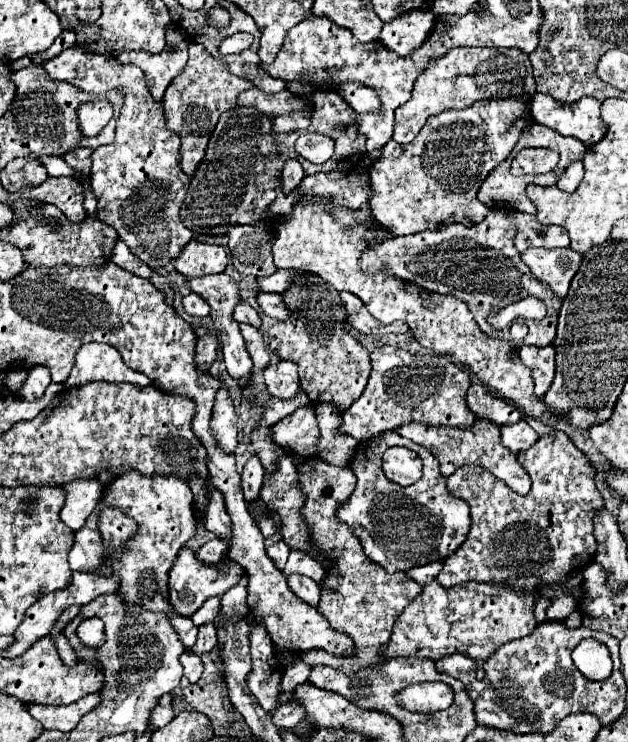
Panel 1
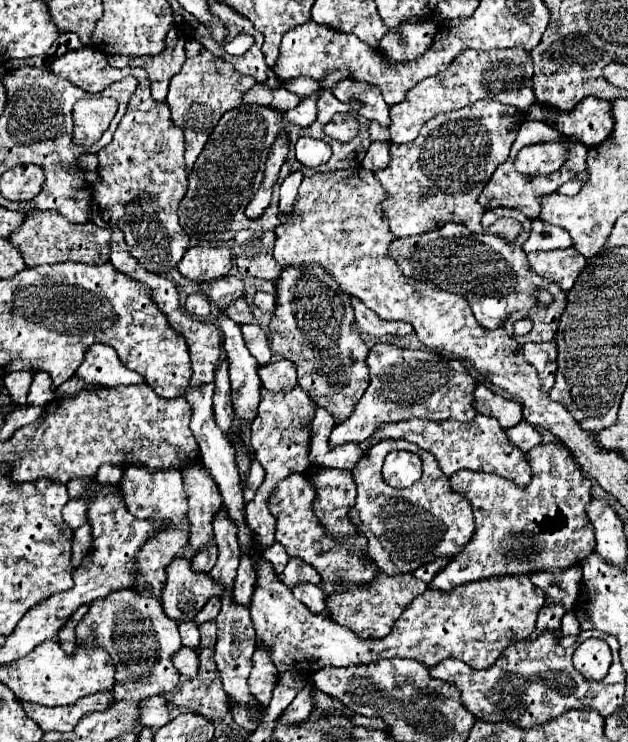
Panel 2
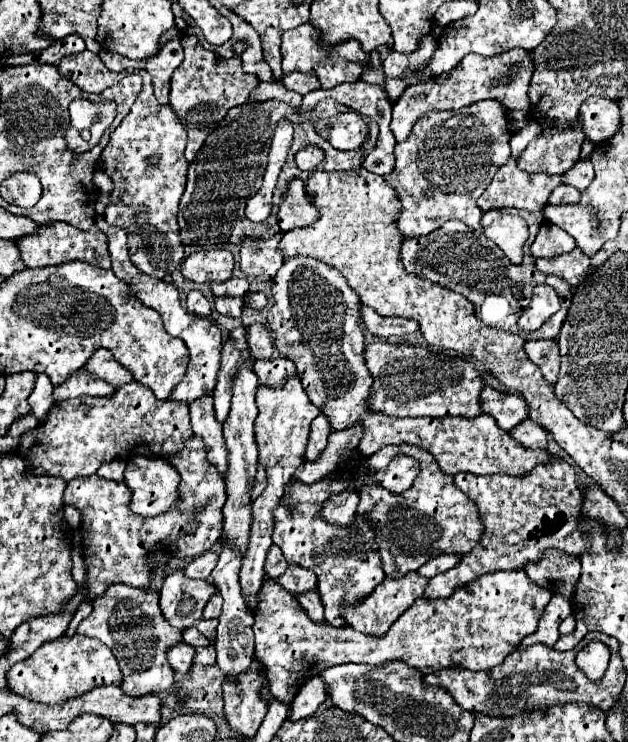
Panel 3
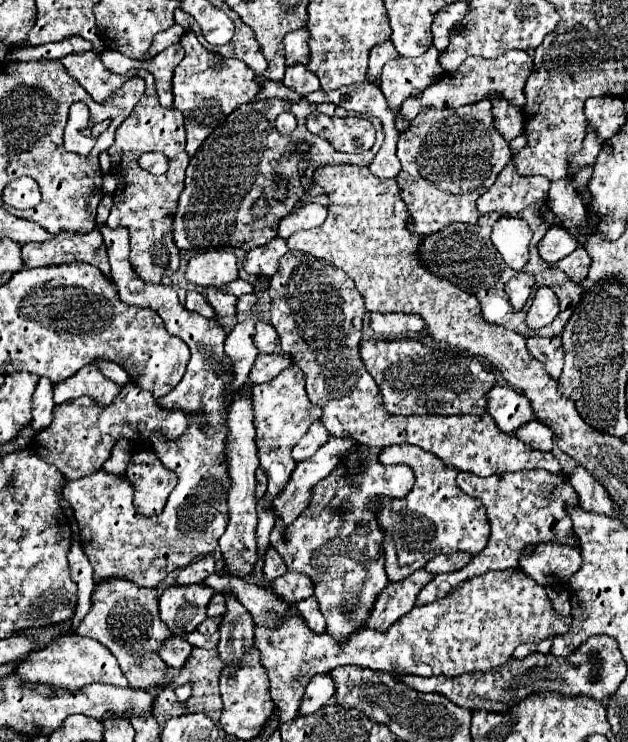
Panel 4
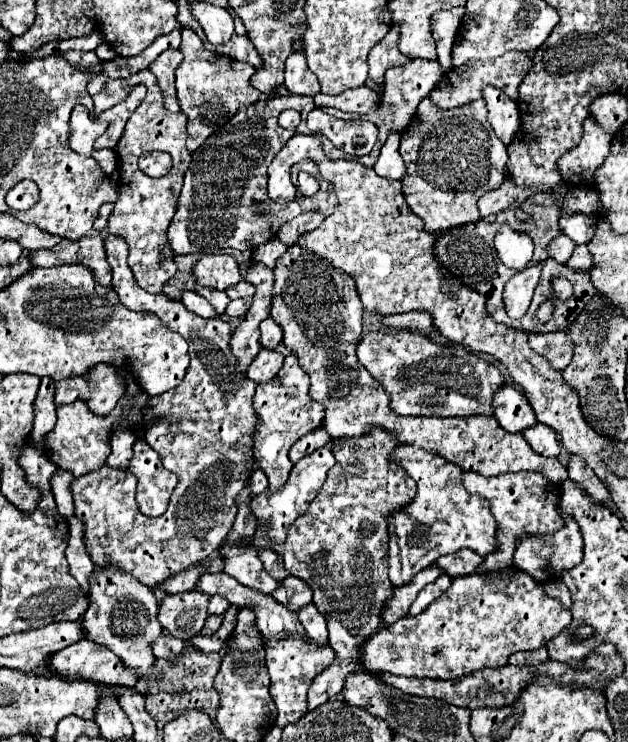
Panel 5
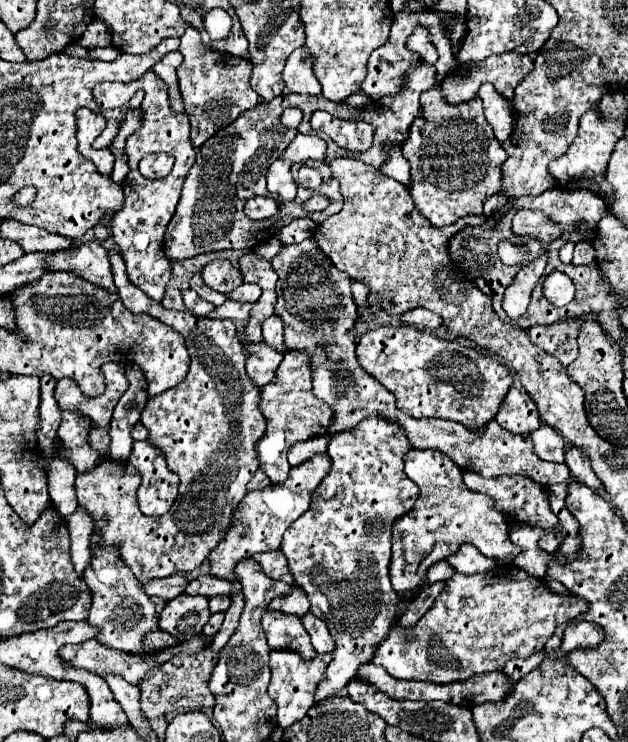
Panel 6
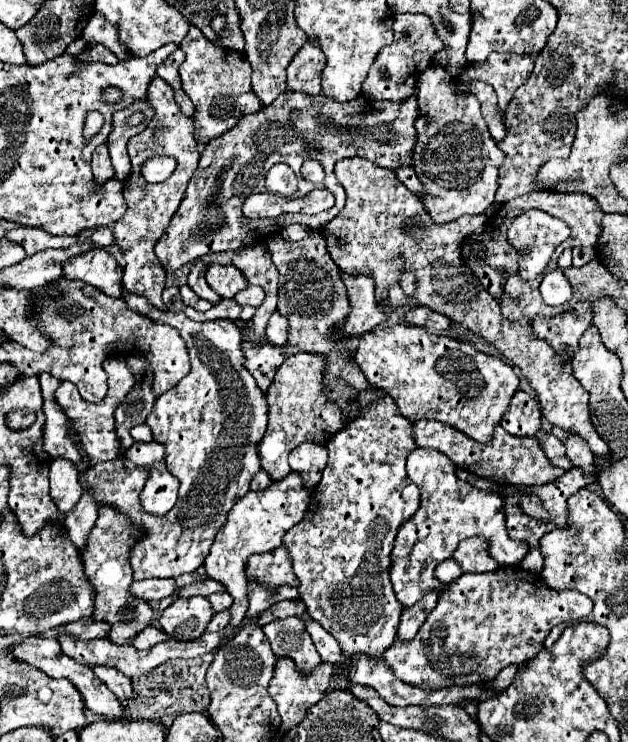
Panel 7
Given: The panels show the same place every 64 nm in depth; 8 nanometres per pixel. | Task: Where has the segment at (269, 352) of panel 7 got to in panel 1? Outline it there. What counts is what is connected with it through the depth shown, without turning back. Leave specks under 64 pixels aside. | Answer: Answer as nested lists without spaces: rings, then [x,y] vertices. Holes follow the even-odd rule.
[[[290,360],[272,362],[270,368],[264,370],[264,380],[266,380],[268,392],[280,400],[290,400],[300,390],[298,370],[296,370],[296,364],[292,364]]]

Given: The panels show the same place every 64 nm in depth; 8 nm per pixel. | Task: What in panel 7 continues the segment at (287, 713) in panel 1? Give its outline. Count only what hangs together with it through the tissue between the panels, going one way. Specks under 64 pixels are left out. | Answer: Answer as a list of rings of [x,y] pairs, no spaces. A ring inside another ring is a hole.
[[[380,390],[376,394],[364,392],[360,396],[360,404],[364,404],[362,406],[364,414],[360,414],[344,430],[336,432],[336,436],[332,436],[326,443],[328,466],[322,472],[320,484],[314,488],[310,508],[304,514],[302,522],[292,526],[284,534],[284,546],[294,564],[294,574],[300,582],[298,592],[308,606],[308,616],[318,620],[338,640],[344,652],[344,668],[334,666],[334,674],[332,674],[332,678],[336,678],[338,682],[348,678],[352,656],[366,654],[366,656],[380,658],[380,654],[396,638],[396,630],[404,606],[396,600],[396,594],[392,592],[392,584],[388,578],[390,552],[392,552],[392,542],[398,526],[418,510],[418,502],[420,502],[418,486],[408,478],[404,470],[406,456],[416,448],[410,420],[406,418],[390,420],[396,416],[396,404],[386,392]],[[368,402],[370,406],[366,406]],[[390,428],[394,428],[396,432],[390,432]],[[380,438],[384,438],[384,442]],[[318,494],[322,502],[328,504],[318,504]],[[382,496],[384,496],[384,504],[374,504]]]

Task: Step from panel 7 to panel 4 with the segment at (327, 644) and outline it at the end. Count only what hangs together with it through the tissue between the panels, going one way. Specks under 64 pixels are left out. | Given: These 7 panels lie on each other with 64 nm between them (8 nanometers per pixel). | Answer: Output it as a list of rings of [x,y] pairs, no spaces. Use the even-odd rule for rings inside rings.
[[[308,596],[308,600],[300,600],[300,604],[296,604],[302,618],[306,620],[306,624],[314,630],[314,632],[324,632],[326,630],[326,622],[324,622],[324,616],[316,604],[316,598],[314,596]]]

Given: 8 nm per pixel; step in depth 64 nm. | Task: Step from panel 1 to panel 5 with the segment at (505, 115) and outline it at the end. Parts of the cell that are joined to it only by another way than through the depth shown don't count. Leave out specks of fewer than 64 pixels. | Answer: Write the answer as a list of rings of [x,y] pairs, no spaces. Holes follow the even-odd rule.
[[[424,98],[416,110],[416,116],[402,132],[400,156],[406,162],[406,174],[402,178],[404,198],[410,210],[424,222],[424,230],[430,234],[438,234],[440,230],[480,220],[476,202],[484,192],[498,188],[500,182],[504,180],[508,148],[492,132],[492,126],[488,124],[488,108],[482,98],[452,110],[440,110],[428,98]]]

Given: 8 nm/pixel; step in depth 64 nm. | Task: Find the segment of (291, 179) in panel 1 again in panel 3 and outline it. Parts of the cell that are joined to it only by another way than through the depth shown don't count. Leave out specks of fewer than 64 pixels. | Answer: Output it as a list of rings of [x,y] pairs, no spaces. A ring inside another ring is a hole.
[[[300,178],[290,180],[282,196],[282,204],[278,208],[280,230],[284,232],[296,226],[308,226],[316,220],[316,216],[318,216],[316,208],[310,206],[304,198],[304,182]]]

